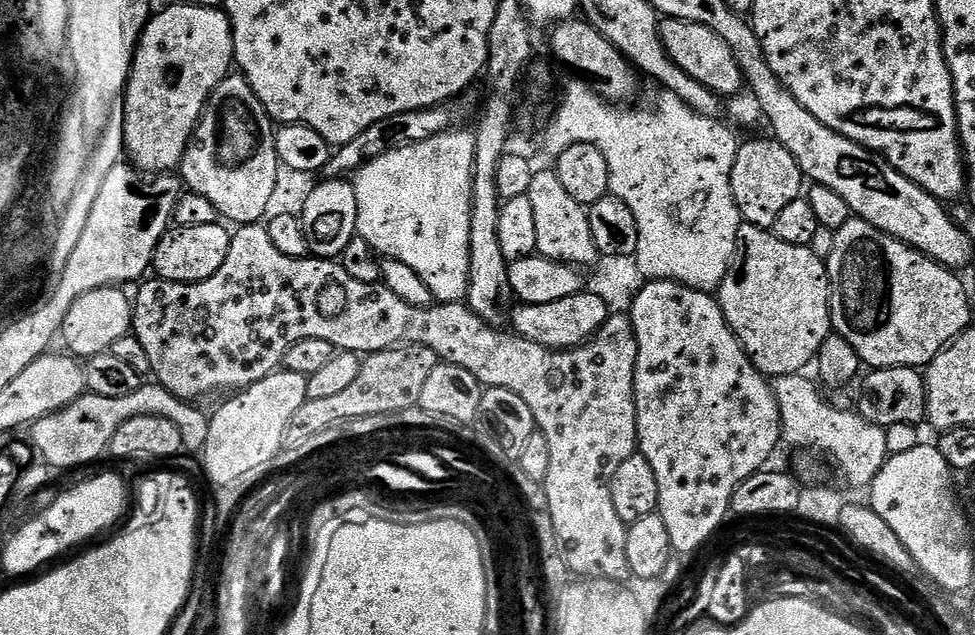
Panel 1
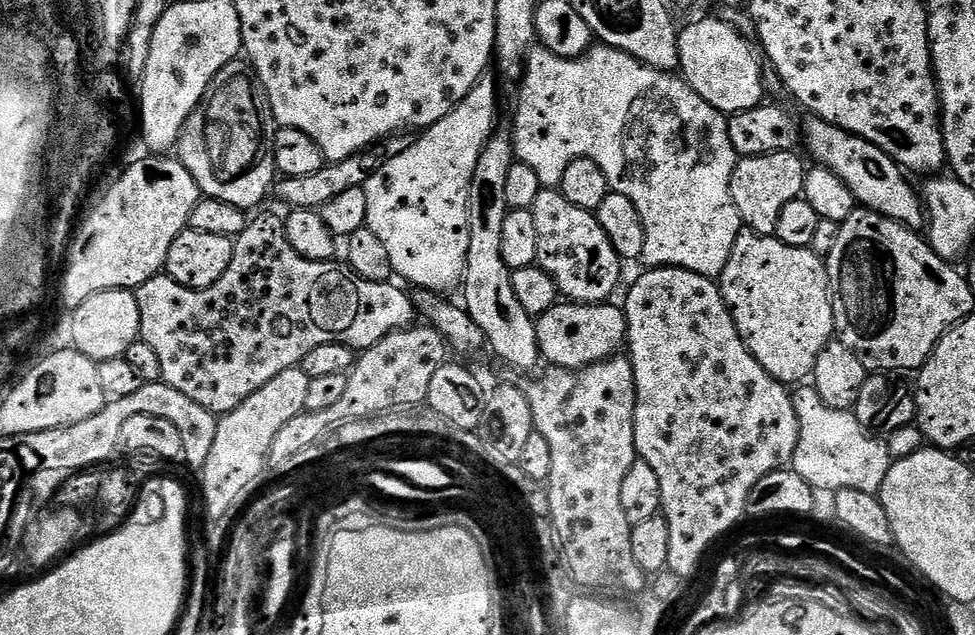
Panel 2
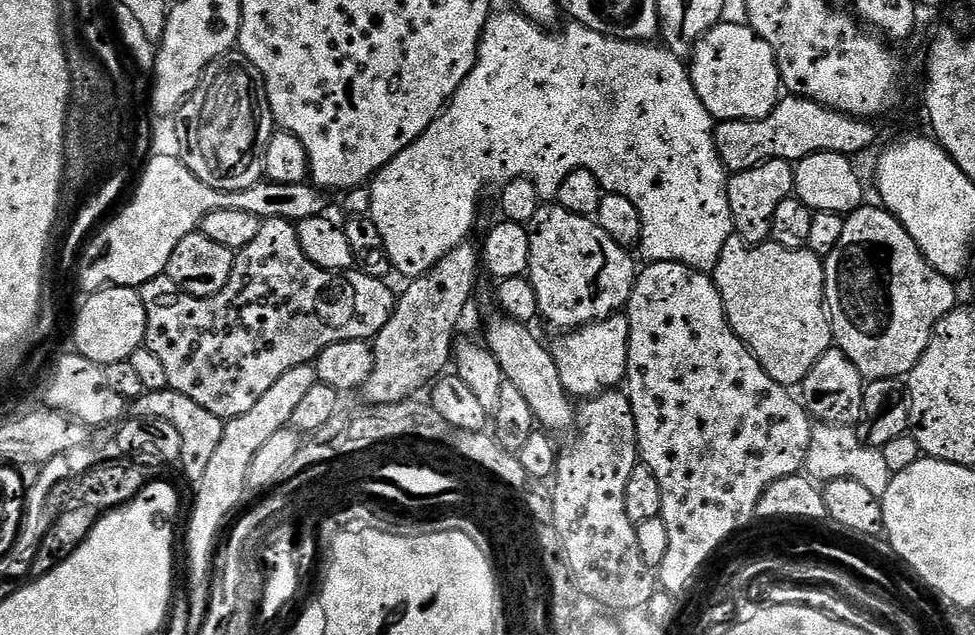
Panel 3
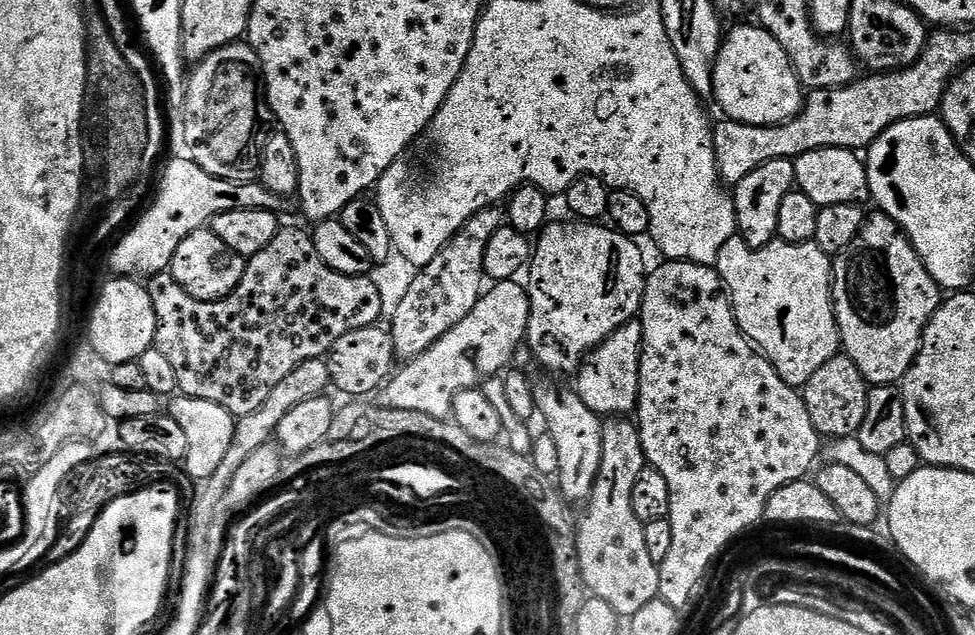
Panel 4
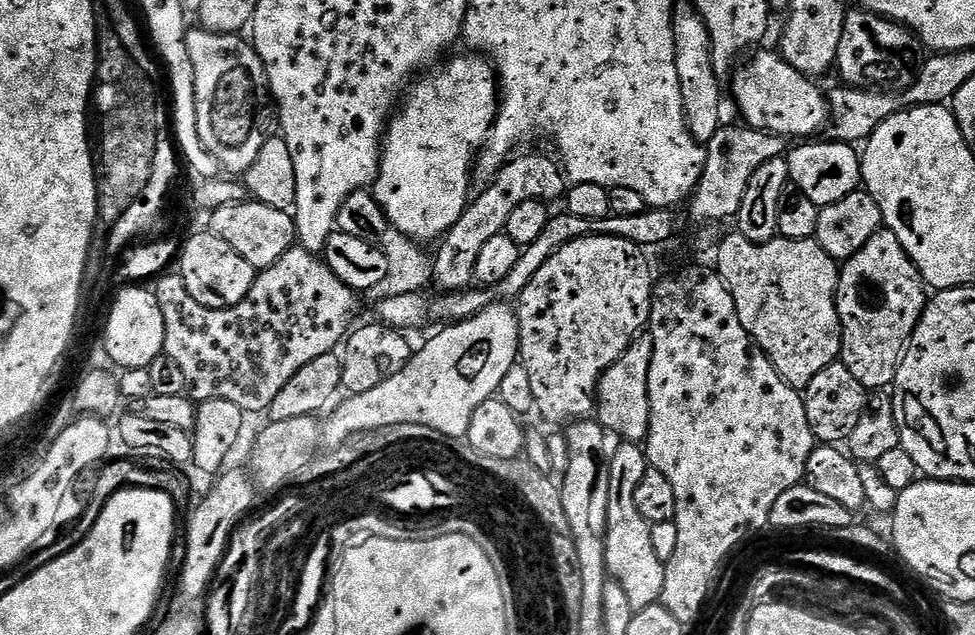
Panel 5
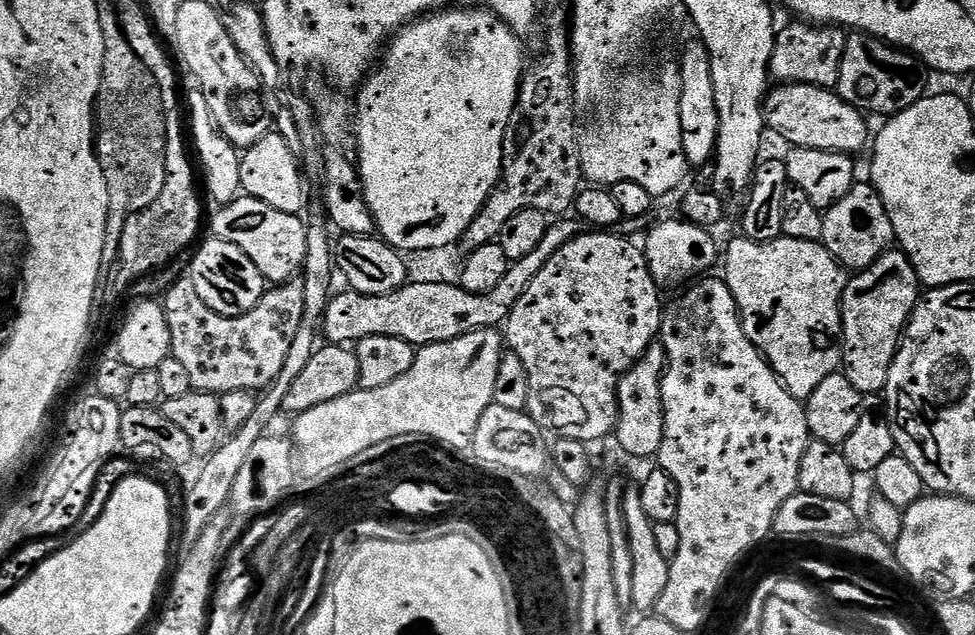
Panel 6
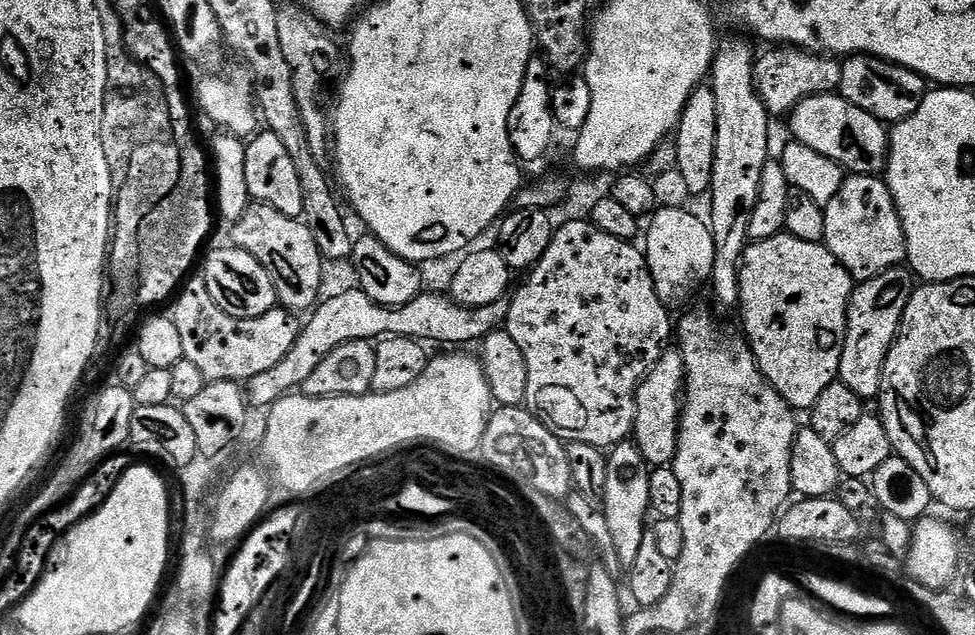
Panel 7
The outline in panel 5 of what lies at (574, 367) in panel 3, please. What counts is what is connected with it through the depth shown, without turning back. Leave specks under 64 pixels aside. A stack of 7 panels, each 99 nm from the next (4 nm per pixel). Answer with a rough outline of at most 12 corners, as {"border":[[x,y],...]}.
{"border":[[651,335],[596,383],[595,419],[624,442],[650,426]]}

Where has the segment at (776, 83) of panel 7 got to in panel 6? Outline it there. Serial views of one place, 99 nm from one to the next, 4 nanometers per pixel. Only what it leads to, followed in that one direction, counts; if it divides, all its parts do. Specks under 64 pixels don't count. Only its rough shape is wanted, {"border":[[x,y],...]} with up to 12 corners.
{"border":[[795,22],[776,34],[780,84],[840,81],[845,29]]}

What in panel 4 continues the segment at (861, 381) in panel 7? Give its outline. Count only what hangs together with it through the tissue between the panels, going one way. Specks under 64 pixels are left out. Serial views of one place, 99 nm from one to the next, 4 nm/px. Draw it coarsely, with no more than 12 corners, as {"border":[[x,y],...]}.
{"border":[[876,210],[833,259],[843,355],[903,381],[942,289]]}

